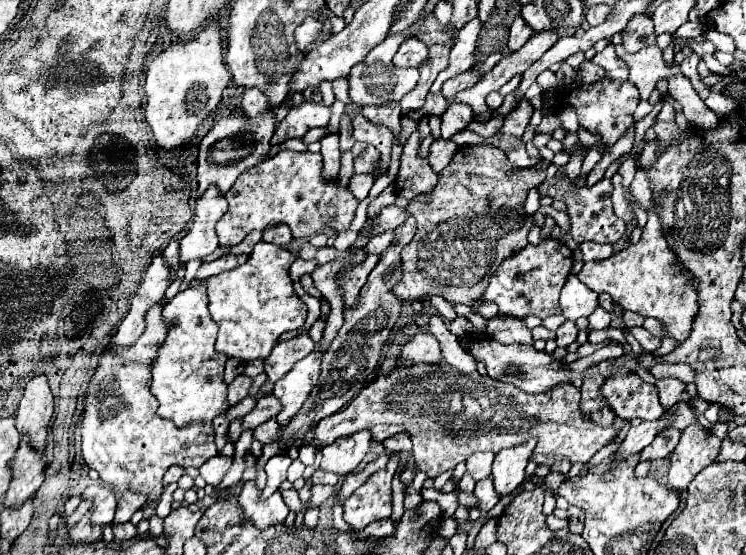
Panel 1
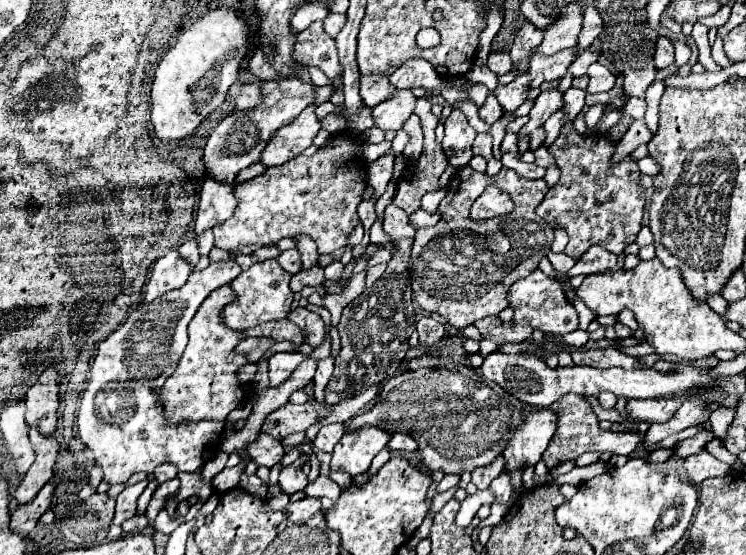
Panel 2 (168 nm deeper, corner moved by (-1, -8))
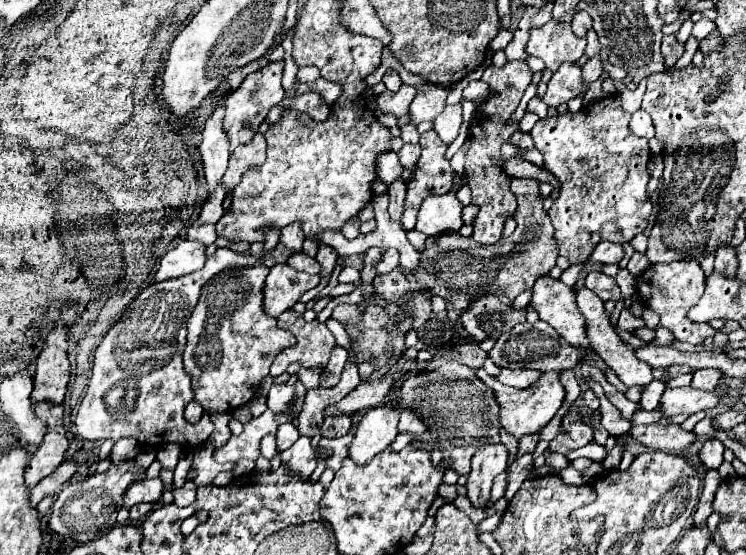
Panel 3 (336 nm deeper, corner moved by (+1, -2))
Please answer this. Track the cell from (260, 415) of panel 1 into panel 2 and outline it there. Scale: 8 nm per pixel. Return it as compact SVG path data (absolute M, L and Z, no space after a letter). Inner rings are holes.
M319 400L305 402L301 406L285 404L279 410L271 412L261 428L265 428L265 432L269 432L271 436L277 436L277 440L283 440L293 432L305 432L315 422L325 420L329 416L329 410L331 406Z

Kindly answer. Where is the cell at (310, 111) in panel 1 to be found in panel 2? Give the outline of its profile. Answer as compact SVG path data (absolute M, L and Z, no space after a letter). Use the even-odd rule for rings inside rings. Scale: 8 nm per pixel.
M309 105L305 108L305 112L301 112L289 124L281 126L271 136L271 140L267 142L267 146L261 152L261 164L265 168L273 166L273 164L285 164L287 160L299 156L305 148L309 148L313 144L313 138L317 136L317 132L321 128L314 112L316 107L316 105Z

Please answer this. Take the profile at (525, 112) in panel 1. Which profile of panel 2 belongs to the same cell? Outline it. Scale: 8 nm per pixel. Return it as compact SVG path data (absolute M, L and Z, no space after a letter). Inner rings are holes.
M551 88L551 90L545 90L537 96L535 100L535 106L531 108L531 114L529 114L529 122L527 126L519 132L519 134L531 134L533 130L537 130L539 126L543 126L543 122L557 110L563 108L563 92L559 88Z

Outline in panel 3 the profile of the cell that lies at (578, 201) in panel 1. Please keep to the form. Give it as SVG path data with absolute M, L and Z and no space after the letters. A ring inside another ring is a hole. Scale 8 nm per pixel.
M617 94L601 98L601 102L581 108L575 114L567 112L563 116L539 120L529 134L535 142L535 148L545 158L543 166L561 182L559 196L547 210L551 224L555 228L553 236L561 256L565 256L569 262L585 262L597 242L609 240L615 244L625 244L635 234L645 230L651 214L651 202L645 192L649 182L647 162L651 158L651 152L645 138L633 136L629 132L629 114L623 112Z

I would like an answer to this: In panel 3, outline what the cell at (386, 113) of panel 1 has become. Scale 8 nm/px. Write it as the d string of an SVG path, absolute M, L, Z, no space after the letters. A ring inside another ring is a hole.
M403 84L399 92L385 90L383 94L379 94L375 98L377 110L379 112L387 112L387 114L395 114L397 118L403 118L403 116L407 116L409 104L415 98L415 94L417 94L417 90L413 86L407 86L407 84Z

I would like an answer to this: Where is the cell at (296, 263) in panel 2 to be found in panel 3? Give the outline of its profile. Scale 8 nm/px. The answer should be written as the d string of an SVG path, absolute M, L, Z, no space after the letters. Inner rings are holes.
M299 252L299 254L293 254L291 260L287 260L287 266L295 268L295 270L301 270L301 272L307 272L307 274L319 274L319 264L315 258L309 258L307 254Z

